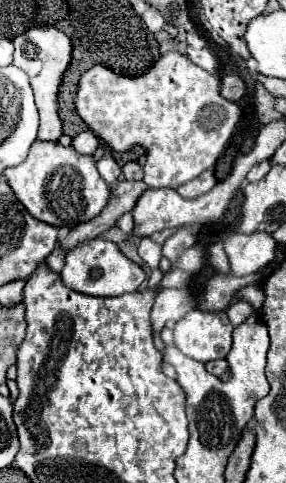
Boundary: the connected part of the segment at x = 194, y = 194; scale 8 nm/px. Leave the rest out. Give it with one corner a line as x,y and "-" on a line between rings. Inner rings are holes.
206,170
206,172
202,172
202,176
198,176
198,178
190,180
190,182
186,182
186,184
182,184
182,186
178,188
178,192
180,192
184,198
198,198
198,196
206,194
216,182
218,182
218,180
216,180
216,176
214,176
214,170

